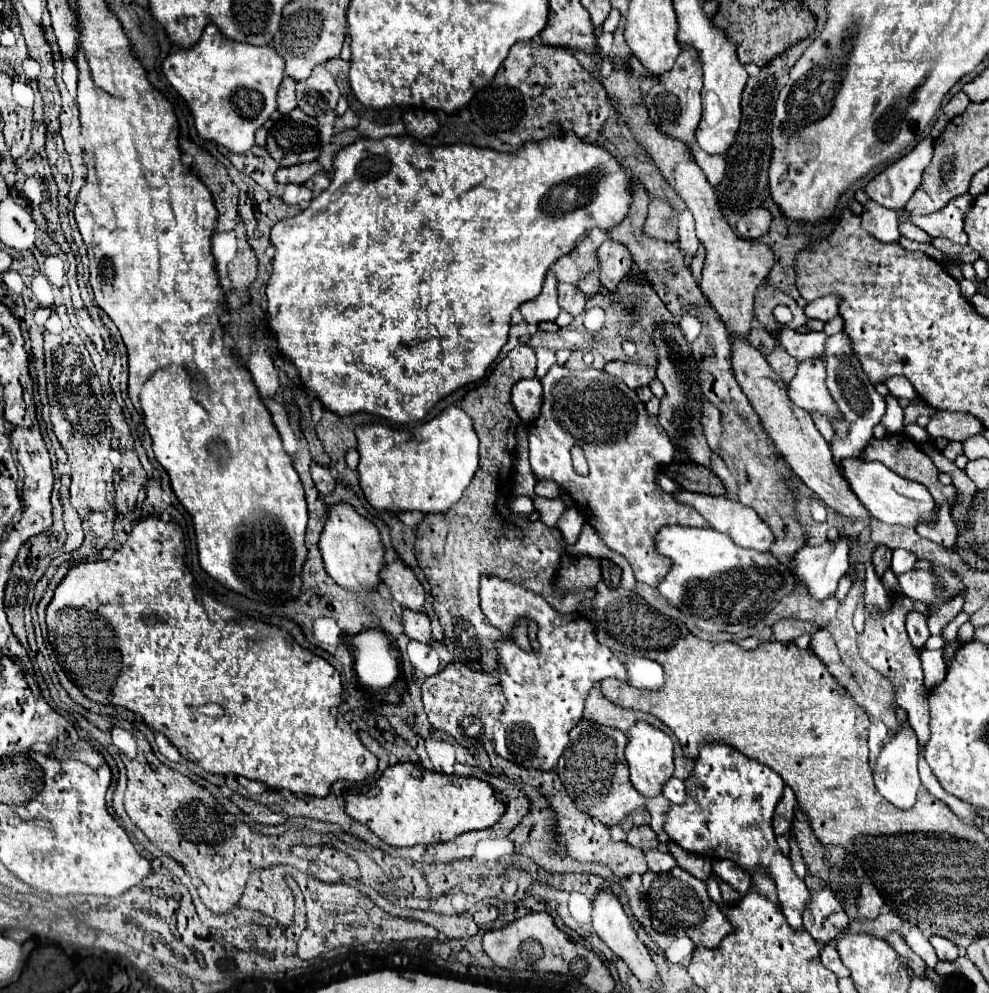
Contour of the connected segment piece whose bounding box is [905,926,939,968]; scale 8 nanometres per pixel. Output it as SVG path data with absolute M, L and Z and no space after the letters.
M913 926L913 928L909 930L909 934L905 936L905 940L907 940L909 948L911 948L913 952L917 952L929 968L935 968L935 964L937 964L939 958L937 958L937 954L935 954L933 946L929 944L927 936L923 936L923 932L921 932L917 926Z

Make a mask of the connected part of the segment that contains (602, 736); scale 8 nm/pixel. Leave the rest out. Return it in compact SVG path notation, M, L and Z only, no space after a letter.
M583 718L571 732L569 732L569 744L563 752L563 756L559 758L559 766L557 766L557 774L567 790L567 794L571 796L571 800L575 802L575 806L581 812L587 812L589 816L595 816L597 820L601 820L605 826L615 826L619 824L631 810L645 806L651 815L651 828L655 832L663 832L663 824L667 820L667 806L669 800L659 794L651 800L645 800L645 796L639 796L639 792L635 792L631 780L629 780L629 772L627 772L627 762L625 762L625 746L627 746L627 736L611 726L603 726L603 724L595 724L587 718Z

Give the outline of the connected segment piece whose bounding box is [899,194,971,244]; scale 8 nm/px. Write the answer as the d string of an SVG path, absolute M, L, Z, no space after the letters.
M963 194L951 200L951 204L943 206L939 212L927 216L911 216L907 210L901 210L899 222L911 222L921 230L925 230L927 234L931 234L933 238L943 236L955 244L967 244L967 234L963 230L963 216L969 206L971 206L971 194Z

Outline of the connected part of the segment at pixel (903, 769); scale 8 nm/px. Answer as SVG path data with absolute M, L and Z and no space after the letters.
M907 724L903 730L895 732L887 744L883 746L881 754L875 760L875 786L883 798L887 798L893 806L901 810L909 810L915 804L915 796L921 788L919 782L919 772L917 772L917 736L913 728Z

